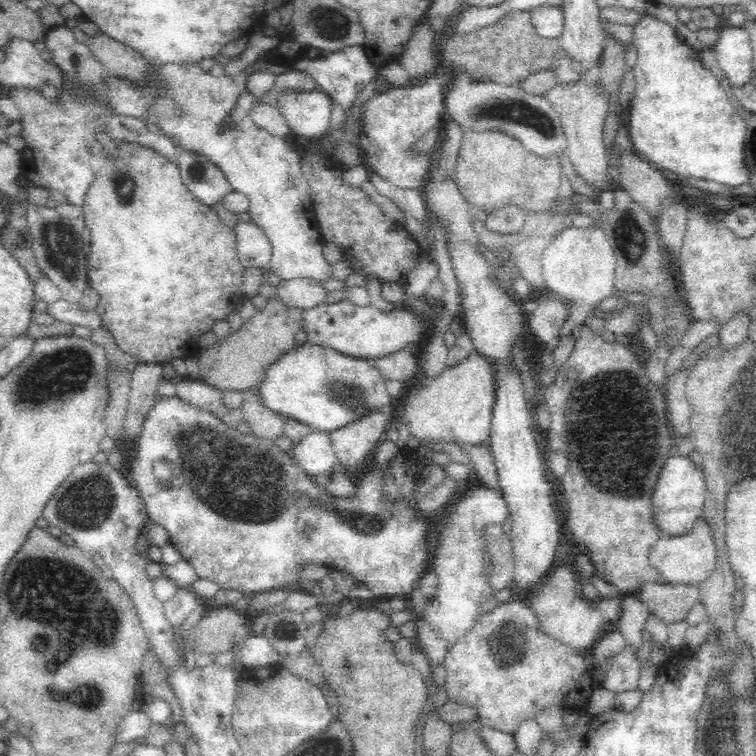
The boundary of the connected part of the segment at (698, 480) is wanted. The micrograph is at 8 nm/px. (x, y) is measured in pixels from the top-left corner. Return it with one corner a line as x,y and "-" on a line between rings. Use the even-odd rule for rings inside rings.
666,456
662,462
662,470
656,475
650,493
650,520
663,536
680,536
692,530
694,523
699,520
705,503
705,482
701,470
696,470
691,461
683,456

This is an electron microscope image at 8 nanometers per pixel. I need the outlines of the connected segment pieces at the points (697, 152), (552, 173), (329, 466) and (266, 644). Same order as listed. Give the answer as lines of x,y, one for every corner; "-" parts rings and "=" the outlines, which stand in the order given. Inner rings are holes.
648,16
632,27
630,44
636,47
637,60
632,67
635,74
635,94
628,104
628,131
633,149
660,169
676,172
678,176
694,176
713,180
732,187
749,183
754,169
746,155
746,123
732,107
721,87
700,60
699,51
676,38
673,29
=
486,127
478,129
466,128
462,137
461,149
456,163
454,183
459,193
470,205
474,205
480,214
498,208
503,204
521,206
529,213
539,212
550,206
552,200
558,196
561,176
565,171
562,169
558,153
539,155
526,147
520,137
516,137
510,131
498,127
=
310,429
289,453
291,459
312,478
328,475
340,466
328,432
=
263,634
244,637
240,641
238,655
244,667
278,663
278,660
282,658
282,655

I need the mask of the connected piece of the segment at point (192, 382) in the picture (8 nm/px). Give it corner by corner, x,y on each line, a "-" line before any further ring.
189,376
180,378
176,382
176,393
202,410
221,414
221,391
204,380
196,380
195,377

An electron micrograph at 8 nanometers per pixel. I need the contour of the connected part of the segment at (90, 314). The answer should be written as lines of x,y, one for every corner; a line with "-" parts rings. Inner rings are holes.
58,300
48,305
47,312
55,319
74,325
77,330
85,328
92,331
102,327
102,316
98,313
97,308
87,308
80,302
69,302
68,300

